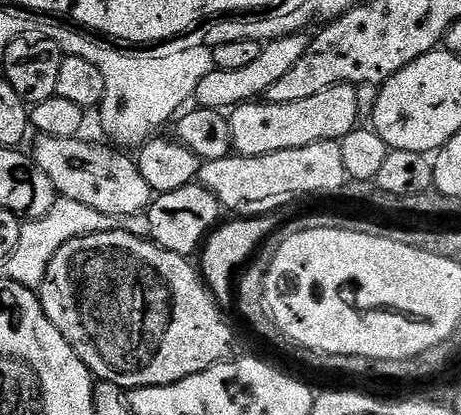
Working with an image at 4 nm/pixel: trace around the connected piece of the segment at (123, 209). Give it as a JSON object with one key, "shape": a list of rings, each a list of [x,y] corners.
{"shape":[[[39,135],[36,138],[33,158],[35,164],[53,181],[56,192],[62,198],[81,201],[90,205],[97,213],[110,215],[141,215],[151,206],[153,192],[151,186],[141,177],[138,162],[130,154],[102,147],[99,143],[86,143],[83,137],[66,139]]]}

